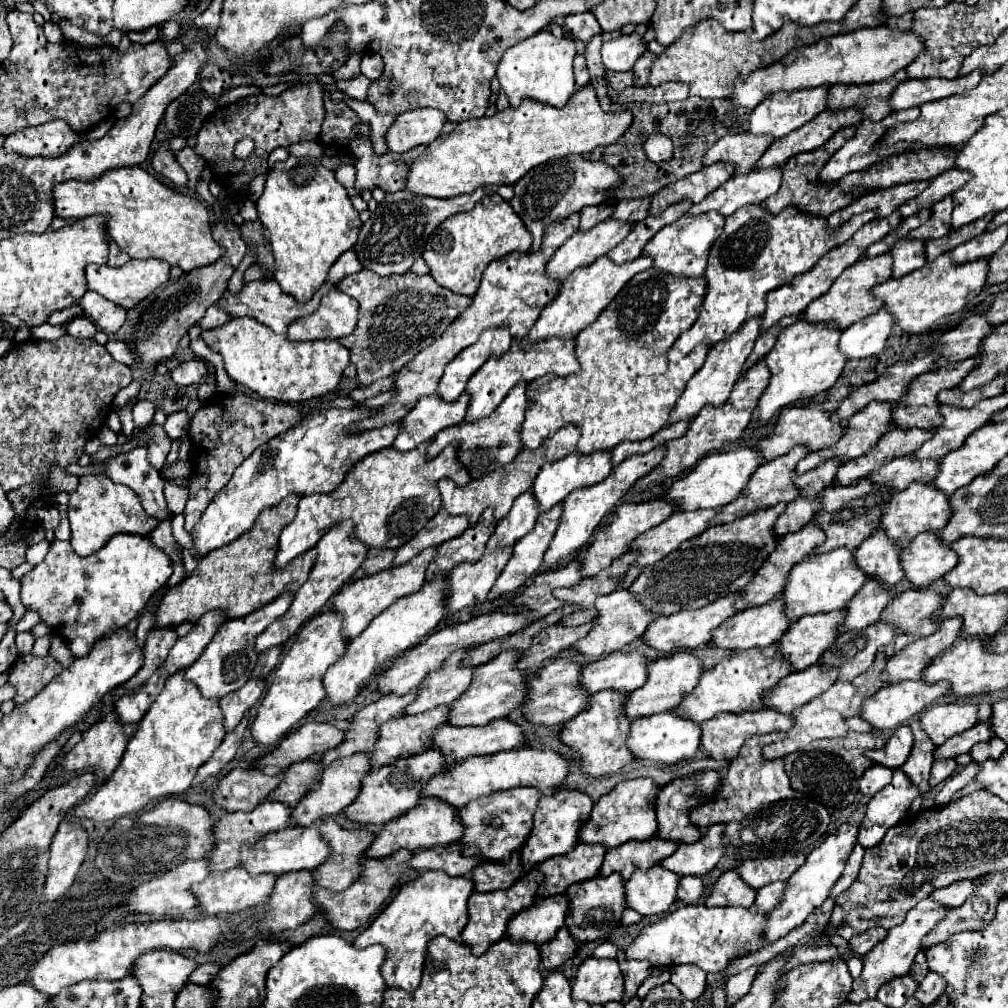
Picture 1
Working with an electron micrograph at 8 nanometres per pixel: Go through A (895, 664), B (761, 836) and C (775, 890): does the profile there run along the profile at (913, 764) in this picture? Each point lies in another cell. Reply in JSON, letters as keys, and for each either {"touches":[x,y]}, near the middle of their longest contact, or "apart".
{"A":"apart","B":"apart","C":"apart"}

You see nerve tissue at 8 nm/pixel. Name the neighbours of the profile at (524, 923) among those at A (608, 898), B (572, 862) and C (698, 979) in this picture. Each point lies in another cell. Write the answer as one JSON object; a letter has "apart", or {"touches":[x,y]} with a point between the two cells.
{"A":{"touches":[569,907]},"B":{"touches":[551,895]},"C":"apart"}

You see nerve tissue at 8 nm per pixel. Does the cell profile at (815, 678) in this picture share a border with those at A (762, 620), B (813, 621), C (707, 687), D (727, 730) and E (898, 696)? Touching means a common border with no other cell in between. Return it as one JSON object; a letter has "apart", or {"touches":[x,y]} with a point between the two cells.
{"A":"apart","B":{"touches":[806,667]},"C":{"touches":[775,686]},"D":{"touches":[778,710]},"E":"apart"}

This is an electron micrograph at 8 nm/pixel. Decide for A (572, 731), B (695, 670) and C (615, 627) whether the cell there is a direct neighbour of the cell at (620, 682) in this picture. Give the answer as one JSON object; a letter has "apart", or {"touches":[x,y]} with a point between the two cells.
{"A":{"touches":[610,689]},"B":{"touches":[645,680]},"C":{"touches":[607,654]}}

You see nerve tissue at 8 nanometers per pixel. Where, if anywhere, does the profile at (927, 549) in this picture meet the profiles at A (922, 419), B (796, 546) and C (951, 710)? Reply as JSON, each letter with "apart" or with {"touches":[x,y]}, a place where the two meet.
{"A":"apart","B":"apart","C":"apart"}

